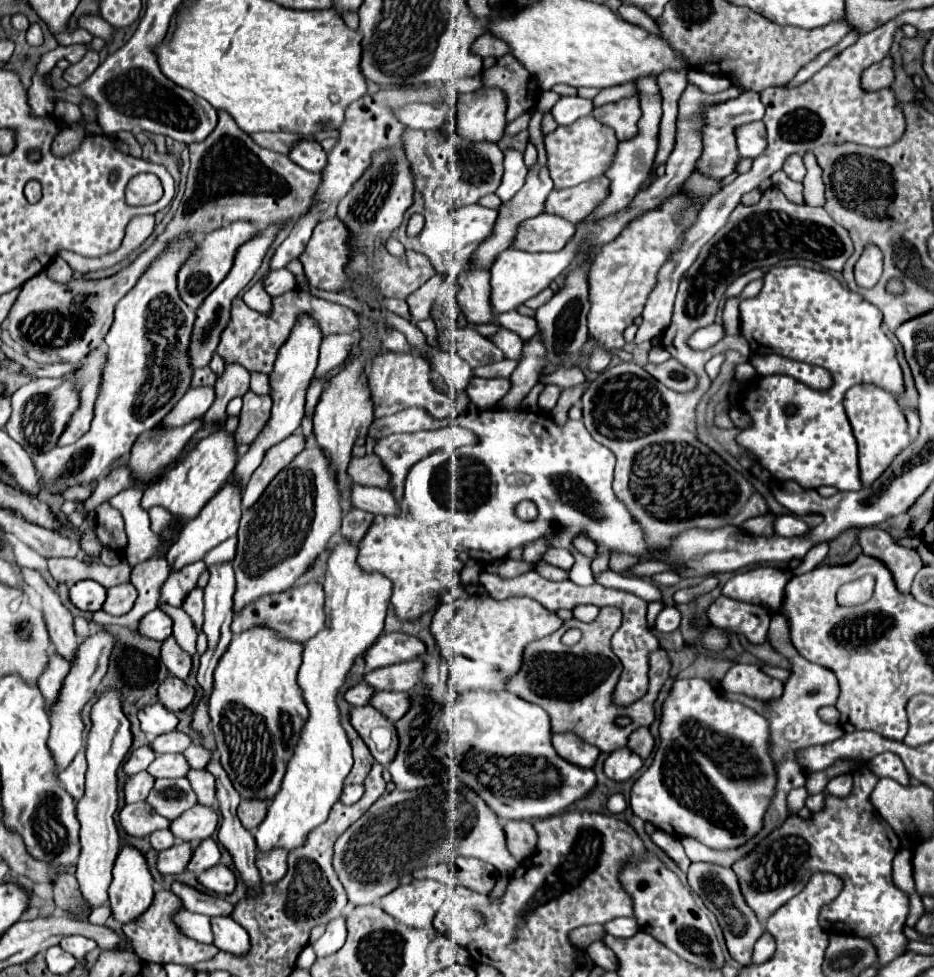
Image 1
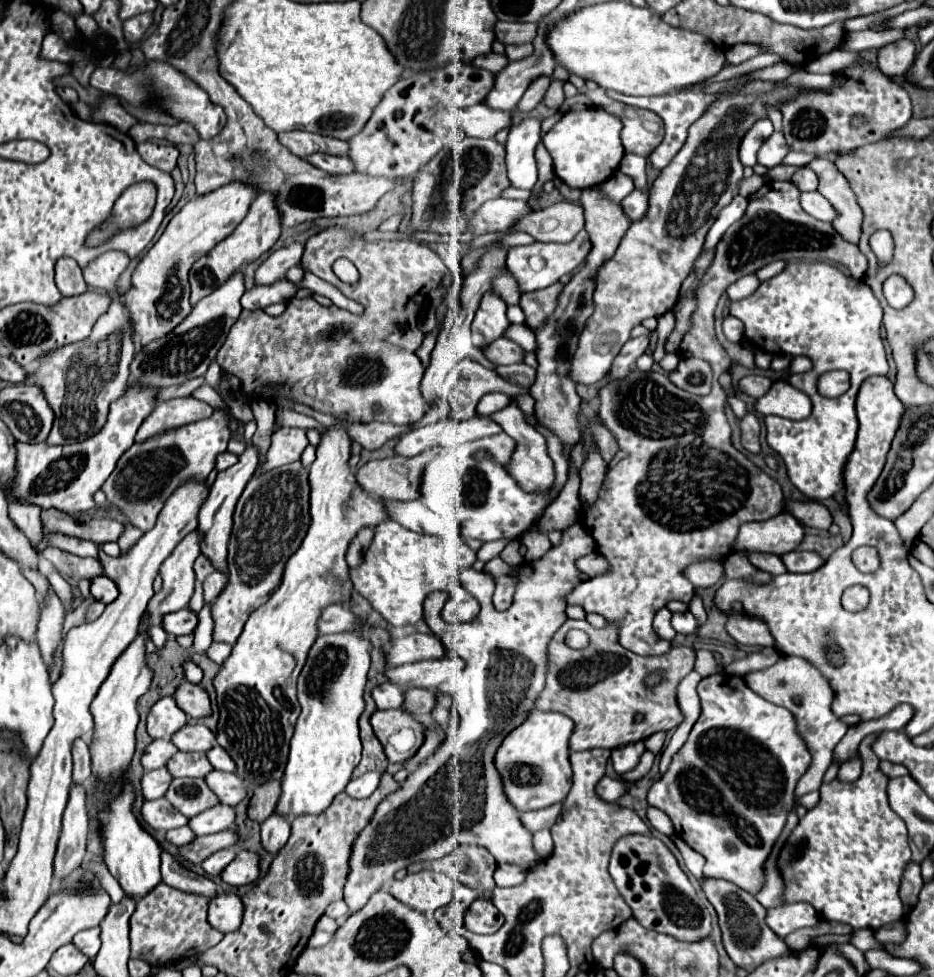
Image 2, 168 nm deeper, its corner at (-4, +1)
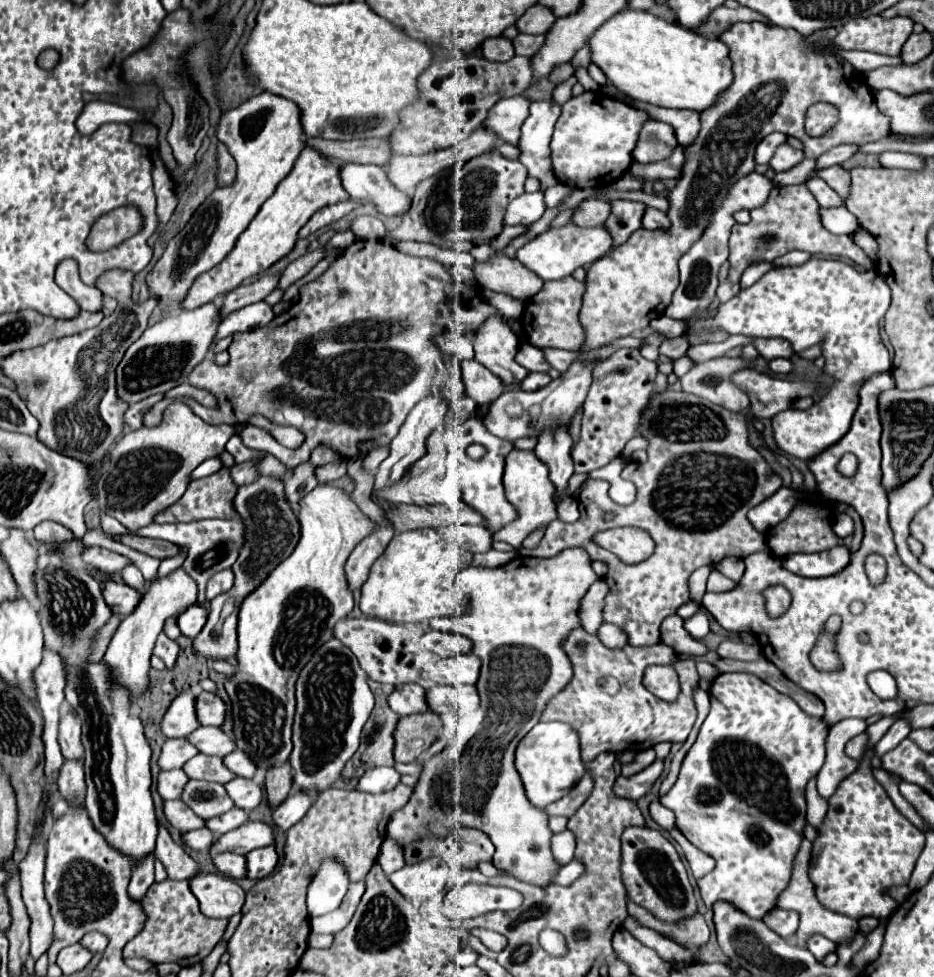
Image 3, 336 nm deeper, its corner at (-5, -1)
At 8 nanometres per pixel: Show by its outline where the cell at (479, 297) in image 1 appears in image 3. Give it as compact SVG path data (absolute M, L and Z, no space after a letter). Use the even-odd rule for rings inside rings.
M490 317L476 333L474 339L474 351L476 361L488 367L504 385L504 391L508 391L508 385L520 385L526 375L530 373L522 365L516 363L516 353L520 349L518 337L512 333L512 329L498 317Z

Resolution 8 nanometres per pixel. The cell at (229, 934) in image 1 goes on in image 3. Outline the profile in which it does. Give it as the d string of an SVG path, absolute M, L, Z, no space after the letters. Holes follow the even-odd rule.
M196 873L190 881L190 889L200 901L200 911L206 917L222 919L232 917L242 911L244 905L244 891L242 887L220 875L220 873Z

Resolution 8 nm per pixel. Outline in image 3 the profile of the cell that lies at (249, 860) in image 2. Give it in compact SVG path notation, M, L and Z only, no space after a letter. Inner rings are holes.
M260 847L252 853L246 855L248 861L248 877L250 879L264 879L266 875L270 875L278 863L278 853L272 847Z

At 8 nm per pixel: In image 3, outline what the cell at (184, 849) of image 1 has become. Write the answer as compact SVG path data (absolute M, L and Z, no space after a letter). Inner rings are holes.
M248 821L242 827L224 833L222 837L216 839L216 843L212 845L210 853L222 853L222 851L230 851L230 853L238 853L238 855L246 855L258 847L266 847L266 845L274 845L274 831L268 823L260 823L260 821Z

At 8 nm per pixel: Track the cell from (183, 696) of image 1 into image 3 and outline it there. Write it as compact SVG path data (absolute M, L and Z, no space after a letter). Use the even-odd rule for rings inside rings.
M202 691L196 699L196 715L202 725L222 727L226 719L226 703L216 693Z

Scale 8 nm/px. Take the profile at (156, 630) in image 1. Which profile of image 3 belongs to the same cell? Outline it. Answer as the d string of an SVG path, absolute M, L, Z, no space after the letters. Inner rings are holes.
M190 605L190 607L178 617L178 627L180 627L180 631L182 631L186 637L194 639L194 637L202 631L202 627L204 627L204 623L206 623L206 617L208 617L208 611L206 611L204 607L200 607L200 605Z

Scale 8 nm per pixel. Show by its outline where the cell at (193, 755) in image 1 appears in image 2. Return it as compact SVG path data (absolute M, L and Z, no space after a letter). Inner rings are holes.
M215 745L207 751L207 759L211 763L213 769L219 769L219 771L235 771L235 763L231 761L231 757L227 755L227 751L223 751L223 747Z

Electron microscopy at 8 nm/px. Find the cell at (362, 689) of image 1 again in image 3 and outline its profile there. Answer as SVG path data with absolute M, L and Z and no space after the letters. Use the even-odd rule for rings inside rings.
M408 683L408 685L400 685L392 691L392 695L388 697L388 705L394 713L398 713L400 717L406 715L414 715L414 713L426 713L428 711L428 703L426 703L426 691L424 687L416 685L416 683Z

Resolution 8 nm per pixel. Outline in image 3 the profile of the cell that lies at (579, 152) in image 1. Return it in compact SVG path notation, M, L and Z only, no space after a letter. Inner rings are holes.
M584 91L578 97L572 97L562 105L562 115L554 127L554 135L550 141L550 159L552 159L552 169L558 181L562 181L568 187L574 189L584 189L584 187L604 187L624 175L624 171L630 169L632 165L632 151L636 147L638 135L642 125L650 119L648 113L638 111L618 99L610 99L606 93L598 91Z

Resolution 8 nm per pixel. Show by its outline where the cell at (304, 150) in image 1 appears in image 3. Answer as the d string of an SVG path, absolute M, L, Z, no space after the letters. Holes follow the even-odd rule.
M348 163L348 165L342 165L342 173L340 175L342 175L342 185L352 195L352 199L372 203L378 209L378 213L382 213L382 215L398 215L398 217L404 217L410 211L410 207L412 207L412 197L406 195L404 191L396 189L388 181L388 177L384 173L384 167Z

